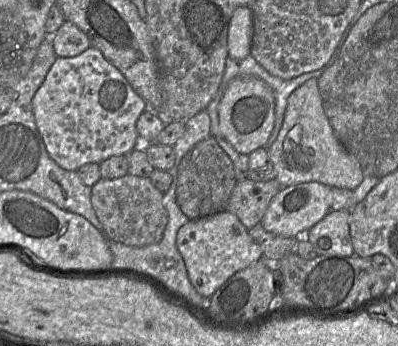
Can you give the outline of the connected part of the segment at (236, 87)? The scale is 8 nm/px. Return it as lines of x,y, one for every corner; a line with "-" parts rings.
239,75
221,93
218,105
219,129
222,137
240,154
249,155
264,147
275,124
275,97
272,89
261,79

